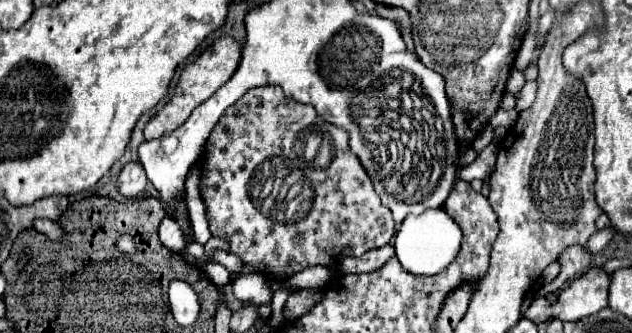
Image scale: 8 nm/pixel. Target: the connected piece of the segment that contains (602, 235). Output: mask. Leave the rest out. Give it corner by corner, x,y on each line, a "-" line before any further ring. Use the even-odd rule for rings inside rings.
605,228
605,230
599,230
591,240
589,240
589,244
587,244
587,248
585,250
589,250
591,254
599,254
607,244
609,244
609,240
615,236
615,228

